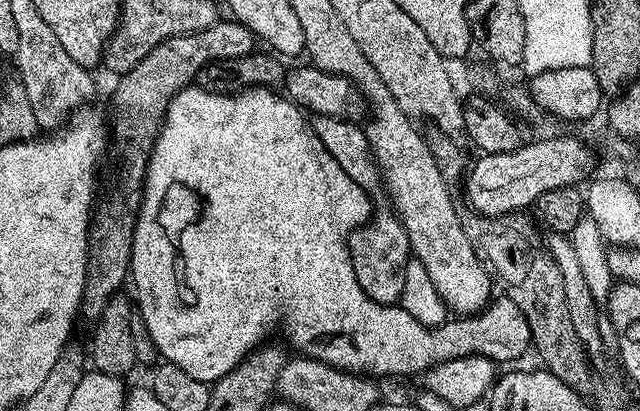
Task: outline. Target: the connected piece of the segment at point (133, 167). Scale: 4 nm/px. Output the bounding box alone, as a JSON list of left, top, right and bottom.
[79,21,257,324]

